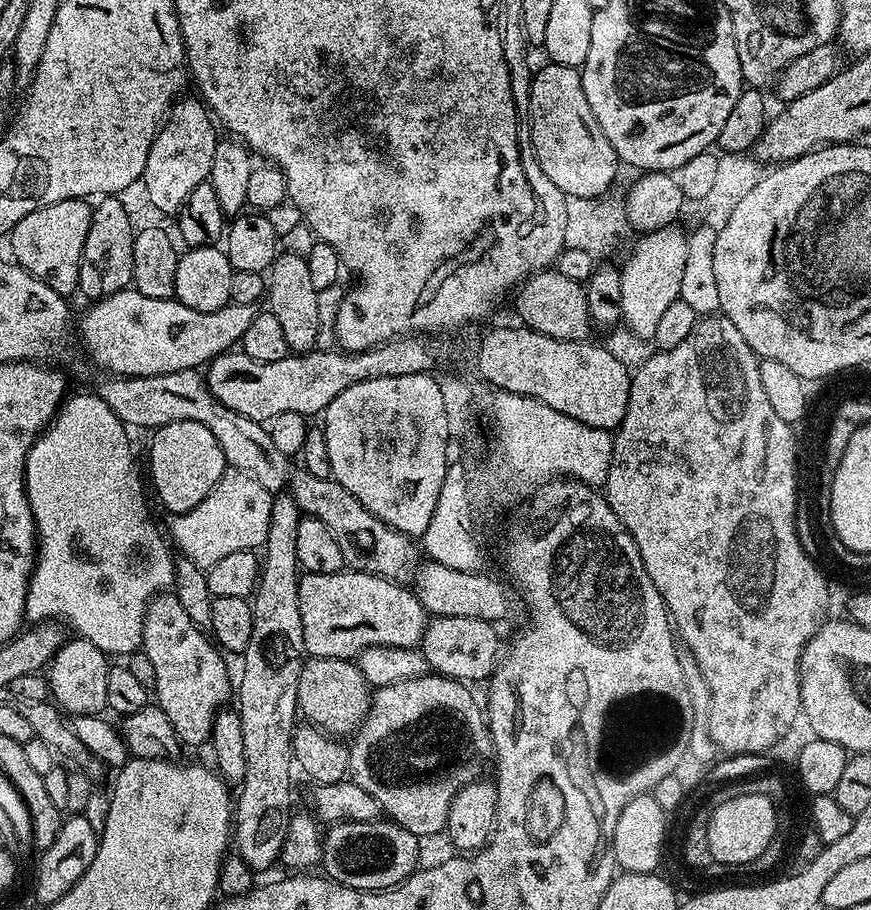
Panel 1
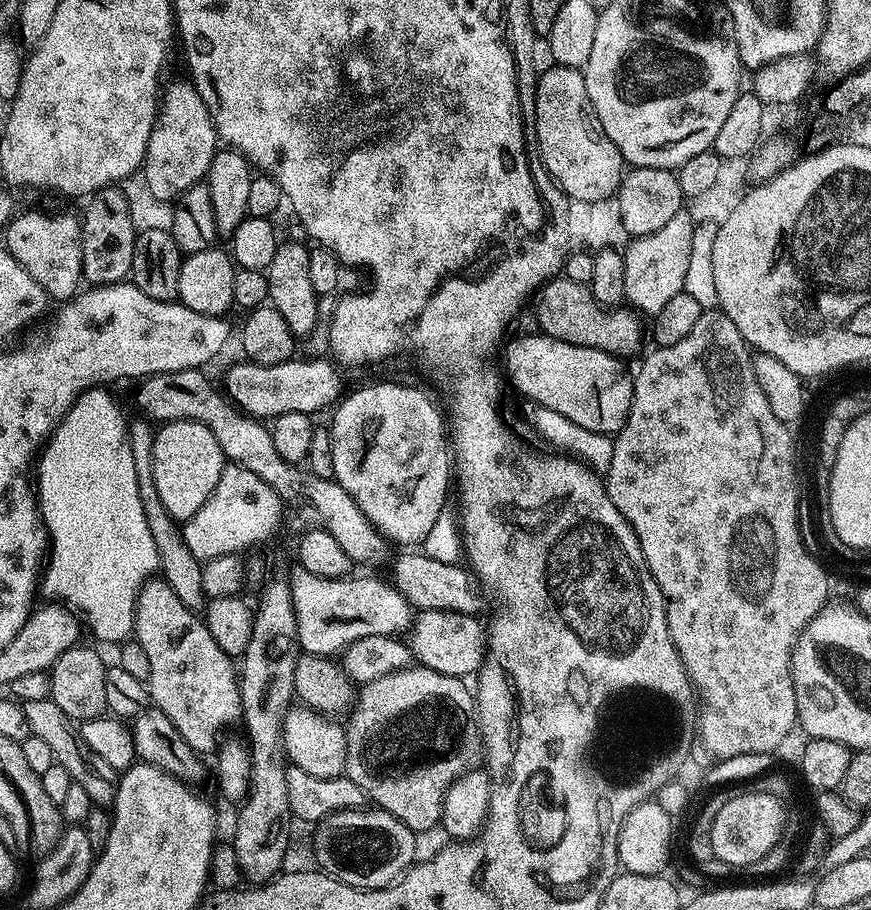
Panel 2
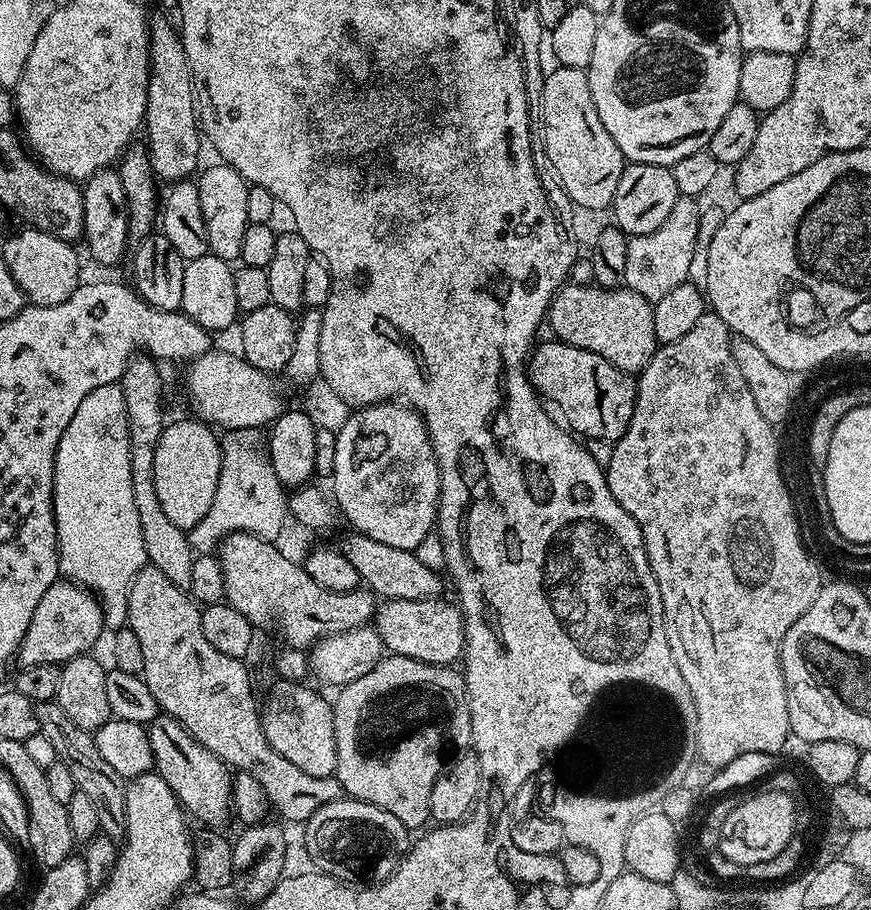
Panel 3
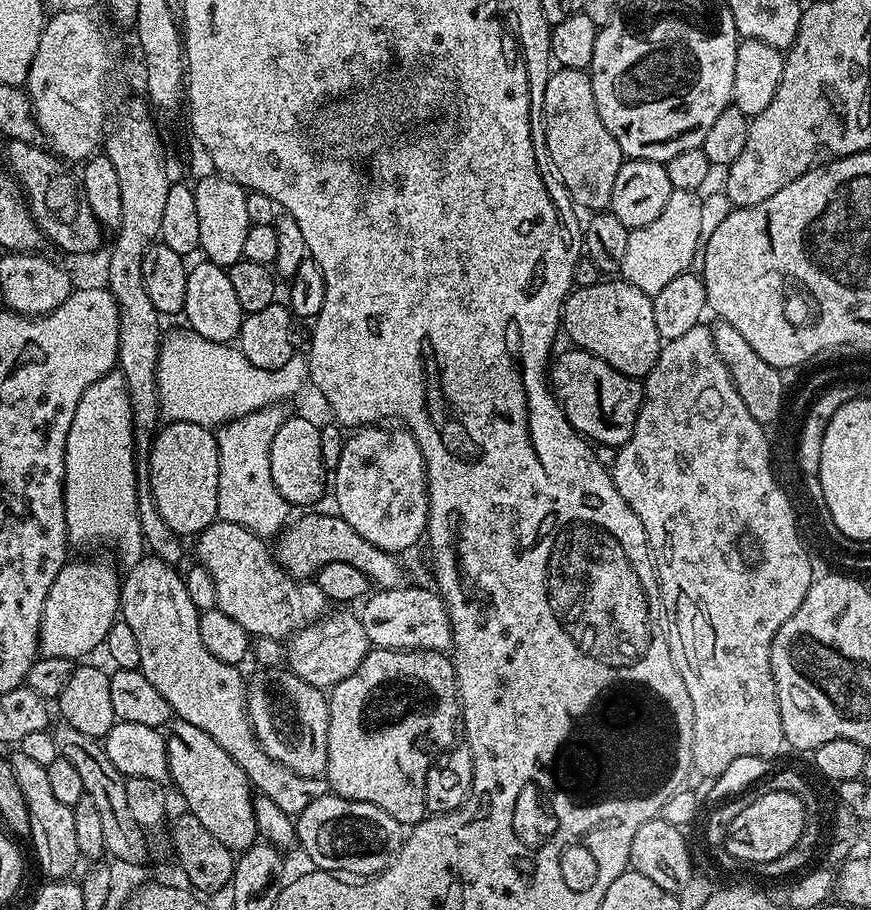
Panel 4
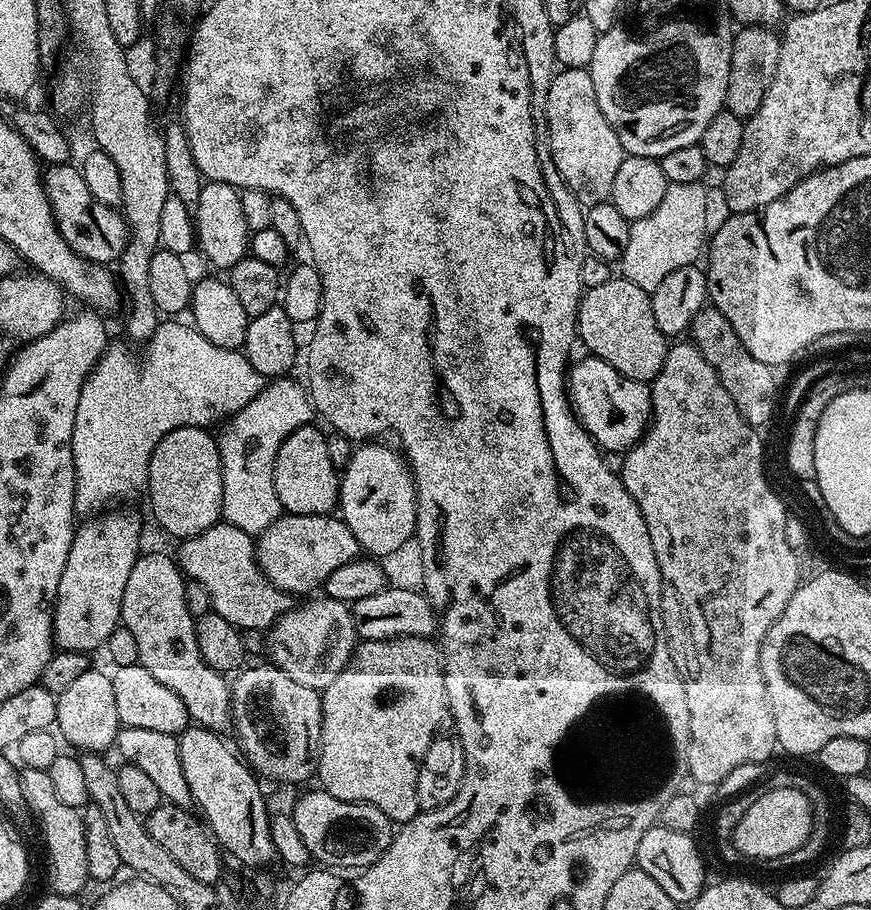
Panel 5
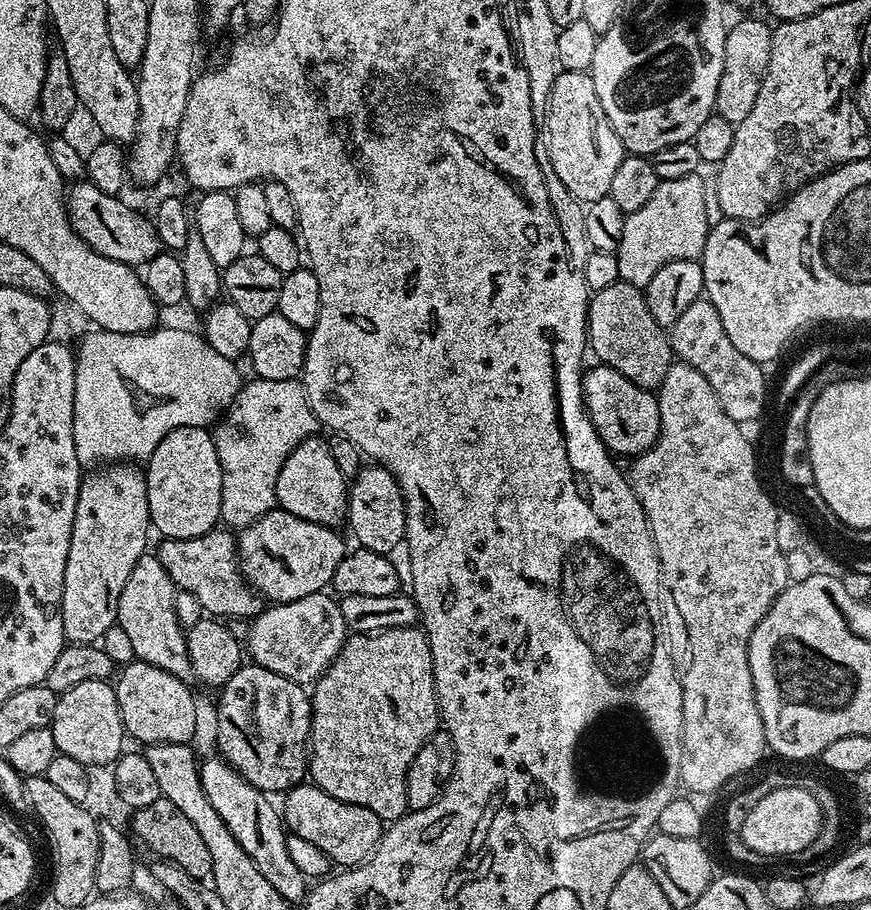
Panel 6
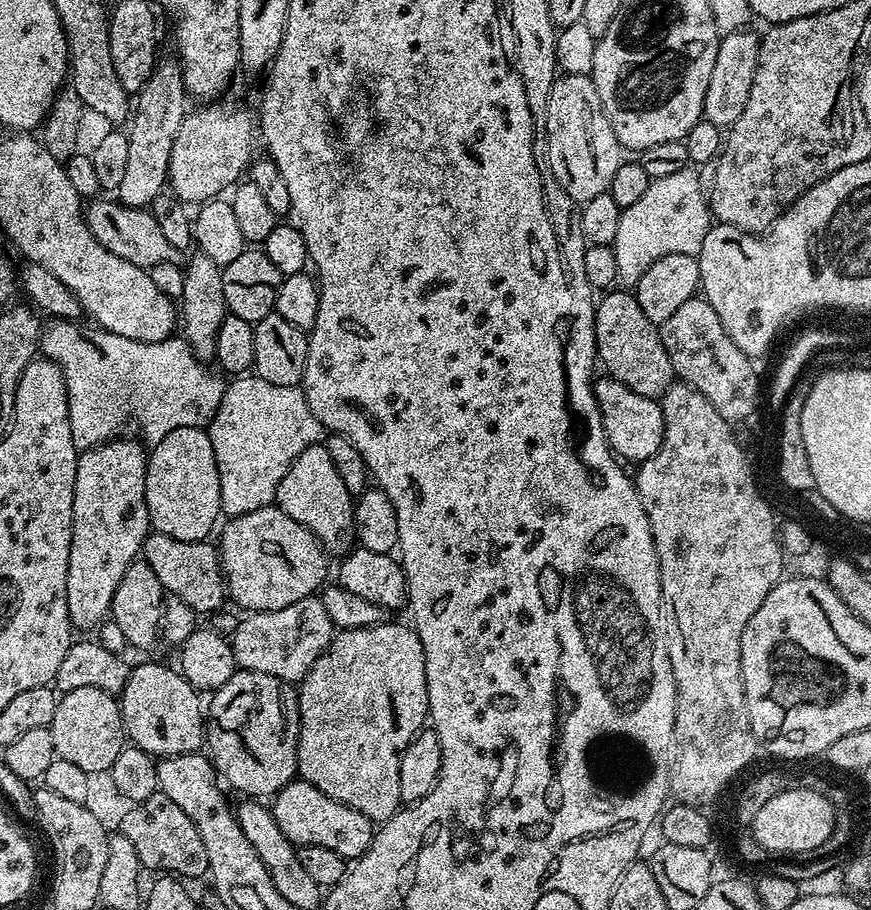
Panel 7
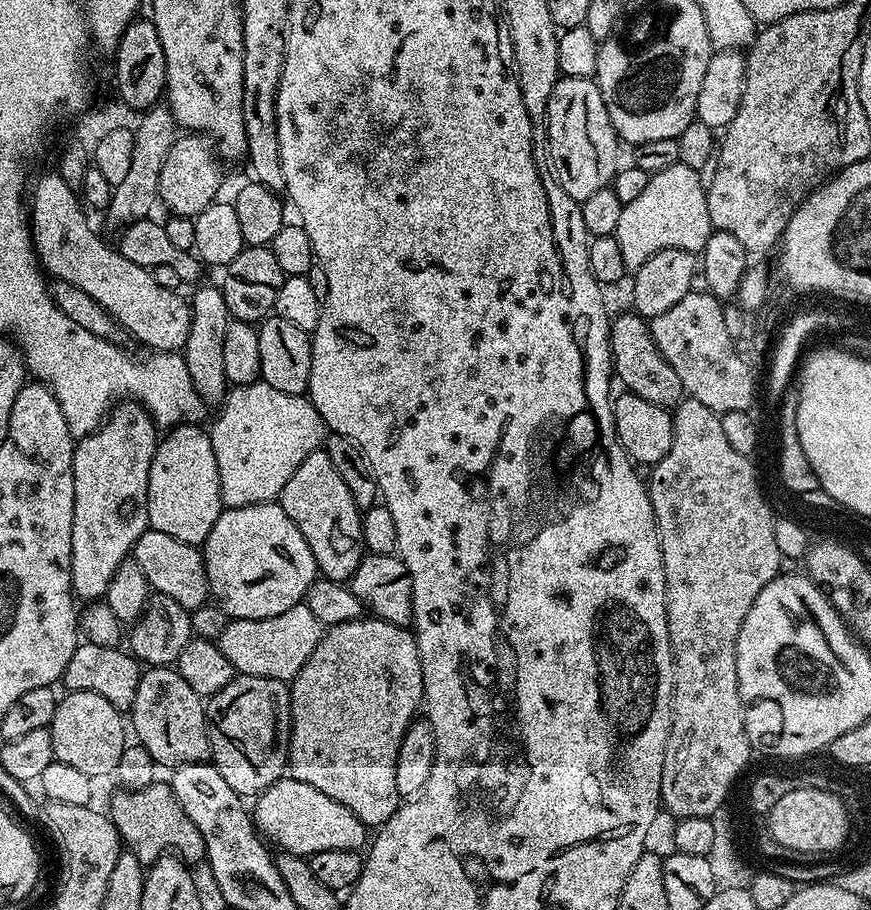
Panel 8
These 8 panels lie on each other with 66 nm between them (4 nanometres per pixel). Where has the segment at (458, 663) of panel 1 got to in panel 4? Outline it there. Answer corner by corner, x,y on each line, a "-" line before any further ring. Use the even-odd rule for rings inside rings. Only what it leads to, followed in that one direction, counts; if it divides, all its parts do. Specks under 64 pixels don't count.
381,588
373,591
359,605
358,615
362,622
362,630
366,630
366,638
372,648
405,648
419,652
444,652
452,646
452,623
439,592
428,588

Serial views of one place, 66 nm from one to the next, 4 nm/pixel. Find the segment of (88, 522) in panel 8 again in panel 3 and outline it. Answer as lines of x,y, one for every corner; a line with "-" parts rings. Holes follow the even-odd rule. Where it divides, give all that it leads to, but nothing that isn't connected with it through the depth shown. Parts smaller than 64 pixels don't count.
63,578
57,579
50,586
50,590
42,594
42,602
38,602
34,618
30,618
30,626
26,628
26,634
18,649
19,667
47,664
63,666
76,656
91,653
103,632
106,632
106,625
100,601
79,584

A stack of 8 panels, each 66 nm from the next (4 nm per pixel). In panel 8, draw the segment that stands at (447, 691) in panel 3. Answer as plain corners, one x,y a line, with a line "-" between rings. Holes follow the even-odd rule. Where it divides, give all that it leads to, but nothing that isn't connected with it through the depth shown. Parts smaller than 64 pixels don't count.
375,618
333,624
291,680
290,691
292,733
288,743
288,772
291,779
306,782
306,786
322,790
334,802
342,802
350,814
358,814
365,826
384,824
402,803
396,777
398,754
406,730
424,704
424,671
415,635
405,625

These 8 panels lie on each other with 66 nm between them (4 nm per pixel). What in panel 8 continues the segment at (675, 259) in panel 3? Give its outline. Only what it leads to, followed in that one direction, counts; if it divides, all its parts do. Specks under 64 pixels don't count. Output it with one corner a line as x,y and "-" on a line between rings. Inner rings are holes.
685,164
666,166
666,170
651,173
646,190
642,190
634,202
624,205
614,235
622,249
625,269
640,268
642,262
646,262
646,258
654,258
658,250
703,253
714,229
706,206
706,184
703,179
700,181
700,176
697,169

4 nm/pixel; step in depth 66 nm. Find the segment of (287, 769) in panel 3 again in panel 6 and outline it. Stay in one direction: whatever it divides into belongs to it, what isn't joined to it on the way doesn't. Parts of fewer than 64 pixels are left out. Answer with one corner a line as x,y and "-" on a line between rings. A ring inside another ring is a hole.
146,554
134,562
134,570
130,570
130,578
126,578
126,586
122,586
122,598
118,598
116,624
130,638
134,645
137,660
146,662
150,666
158,666
158,670
166,670
170,674
181,678
192,676
192,667
188,657
188,638
185,629
180,627
180,620
176,617
176,583
166,574
166,566
154,554

